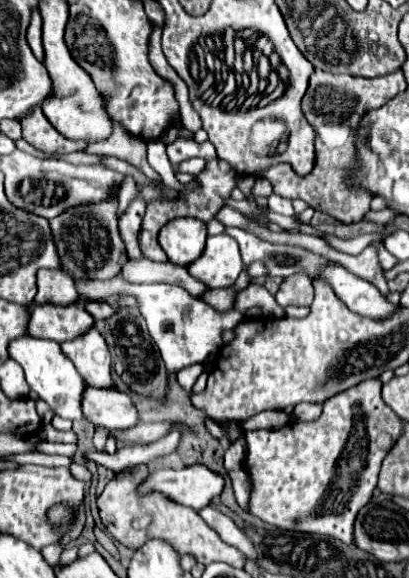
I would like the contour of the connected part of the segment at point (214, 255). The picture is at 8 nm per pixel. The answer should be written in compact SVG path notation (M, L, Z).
M226 234L208 236L206 252L188 266L188 272L208 288L232 286L242 270L244 262L238 244Z

